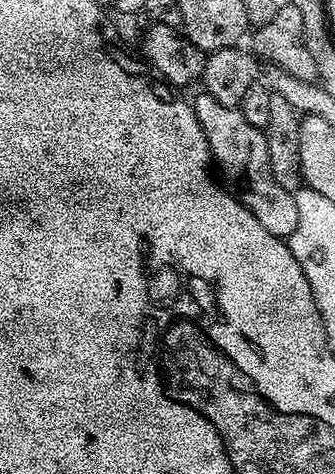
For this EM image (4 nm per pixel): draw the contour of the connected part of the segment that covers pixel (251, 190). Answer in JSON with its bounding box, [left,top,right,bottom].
[192,90,300,238]

